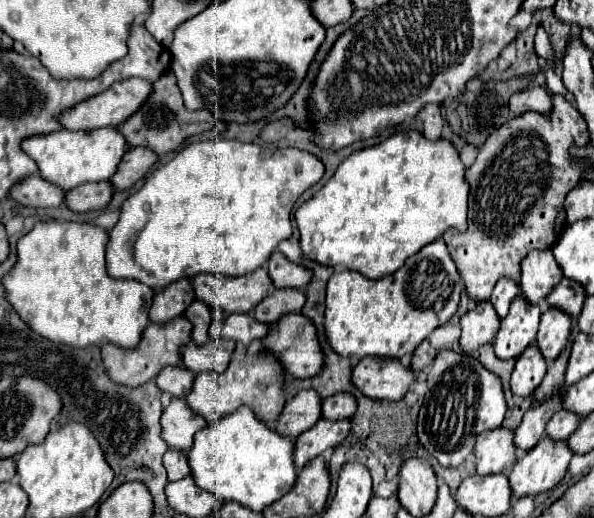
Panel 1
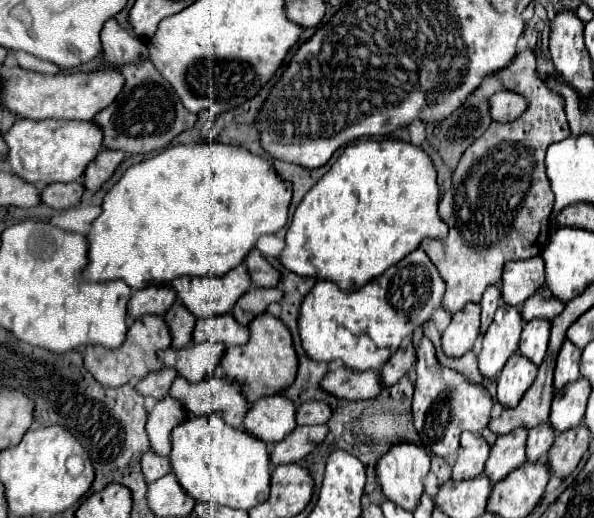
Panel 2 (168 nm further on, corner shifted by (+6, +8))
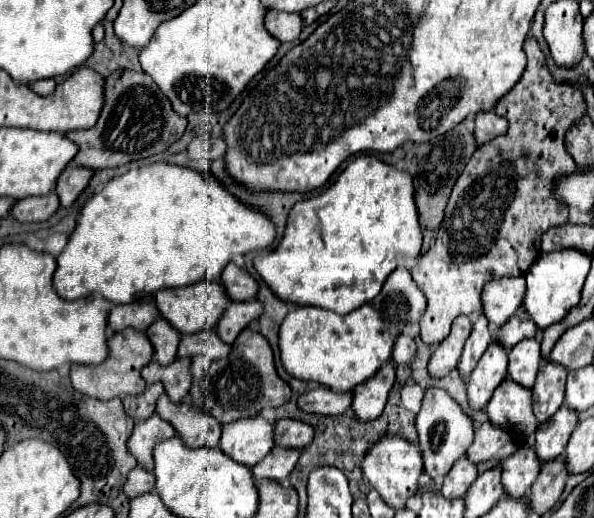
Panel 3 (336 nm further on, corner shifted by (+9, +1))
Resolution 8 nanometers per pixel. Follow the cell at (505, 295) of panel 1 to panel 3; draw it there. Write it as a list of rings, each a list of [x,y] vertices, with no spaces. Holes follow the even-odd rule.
[[[479,316],[477,322],[473,324],[473,332],[471,332],[471,336],[469,336],[467,342],[465,342],[463,356],[461,356],[459,364],[457,364],[457,370],[459,370],[459,374],[461,374],[463,380],[469,378],[469,374],[471,374],[473,368],[475,368],[475,364],[479,362],[479,358],[483,356],[483,352],[485,352],[487,346],[491,344],[491,332],[489,332],[487,326],[489,326],[489,324],[487,324],[485,318],[481,318],[481,316]]]

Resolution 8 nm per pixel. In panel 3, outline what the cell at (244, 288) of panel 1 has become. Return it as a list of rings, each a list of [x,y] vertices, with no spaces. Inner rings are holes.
[[[195,282],[183,288],[169,288],[169,290],[155,292],[155,304],[161,316],[179,334],[195,334],[199,330],[211,330],[221,318],[221,314],[225,312],[225,306],[229,304],[229,300],[225,298],[225,290],[221,290],[219,282]]]

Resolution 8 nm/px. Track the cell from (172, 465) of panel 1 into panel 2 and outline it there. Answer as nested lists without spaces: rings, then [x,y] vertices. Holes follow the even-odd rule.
[[[148,451],[144,457],[142,457],[142,473],[146,477],[148,483],[164,477],[166,473],[170,473],[172,467],[170,467],[170,457],[162,457],[158,455],[156,451]]]

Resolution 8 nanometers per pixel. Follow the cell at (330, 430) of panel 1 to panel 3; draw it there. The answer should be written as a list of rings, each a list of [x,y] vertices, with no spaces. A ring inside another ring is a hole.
[[[273,446],[273,450],[251,468],[253,480],[257,480],[257,482],[259,480],[285,482],[299,460],[299,454],[301,454],[299,450],[285,450],[285,448]]]

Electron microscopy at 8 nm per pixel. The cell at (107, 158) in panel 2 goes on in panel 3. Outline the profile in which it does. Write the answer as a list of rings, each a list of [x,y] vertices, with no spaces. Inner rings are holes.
[[[71,164],[61,172],[55,184],[55,194],[59,196],[61,206],[69,206],[79,196],[79,192],[87,186],[91,174],[93,174],[91,170],[83,170],[83,166],[71,166]]]

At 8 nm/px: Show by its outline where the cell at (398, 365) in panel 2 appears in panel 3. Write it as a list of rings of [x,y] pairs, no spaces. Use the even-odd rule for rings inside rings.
[[[387,362],[369,382],[363,382],[361,386],[355,386],[351,390],[353,400],[351,400],[351,412],[355,414],[357,420],[369,422],[381,416],[387,396],[393,388],[395,382],[395,364]]]

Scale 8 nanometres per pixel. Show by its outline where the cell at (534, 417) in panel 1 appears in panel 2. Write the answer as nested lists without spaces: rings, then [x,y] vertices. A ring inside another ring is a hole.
[[[518,427],[506,435],[498,435],[496,443],[490,449],[490,457],[484,469],[492,483],[498,483],[512,469],[516,469],[526,461],[526,451],[524,451],[526,439],[528,439],[526,427]]]

